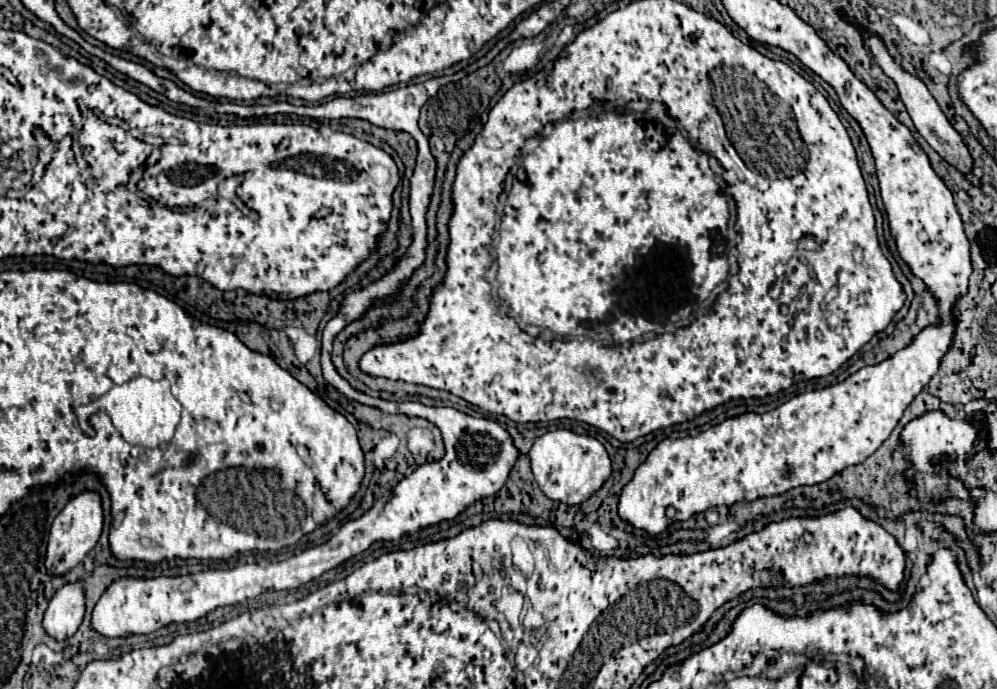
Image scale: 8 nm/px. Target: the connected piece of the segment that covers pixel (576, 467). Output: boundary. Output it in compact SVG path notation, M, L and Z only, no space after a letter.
M553 430L537 438L531 448L531 470L547 498L575 506L591 498L611 476L611 460L597 438L571 430Z

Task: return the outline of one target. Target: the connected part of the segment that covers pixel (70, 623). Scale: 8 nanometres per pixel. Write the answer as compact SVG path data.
M65 584L57 594L51 598L49 608L43 616L43 628L45 632L55 640L67 640L71 638L85 614L85 594L83 586L77 584Z

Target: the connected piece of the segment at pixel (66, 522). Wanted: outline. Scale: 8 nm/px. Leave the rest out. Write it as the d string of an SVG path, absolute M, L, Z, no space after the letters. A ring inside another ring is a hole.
M83 492L77 498L73 498L53 520L51 532L49 532L49 542L47 542L47 554L45 554L45 568L47 574L51 576L63 576L71 568L75 568L87 554L89 550L95 548L99 542L103 530L103 508L101 508L101 498L97 492Z

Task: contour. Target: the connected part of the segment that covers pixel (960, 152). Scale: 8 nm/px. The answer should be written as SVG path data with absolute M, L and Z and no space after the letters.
M865 34L865 38L867 38L867 48L869 48L869 52L873 54L873 58L877 60L877 64L885 70L885 74L889 74L889 78L895 80L895 84L897 84L897 88L899 88L899 94L901 94L901 100L903 100L903 104L905 104L905 108L907 108L907 112L909 112L915 128L919 130L919 134L929 142L929 146L931 146L943 160L947 160L955 170L959 170L973 186L981 186L981 178L977 178L977 176L973 174L973 158L971 158L971 154L969 154L969 148L965 146L961 134L949 124L949 120L947 120L945 114L941 112L941 108L939 108L939 104L935 102L935 98L929 94L927 86L925 86L917 76L907 74L899 64L895 64L895 60L893 60L891 54L887 52L887 48L885 48L885 44L883 44L881 38L877 38L875 34Z

